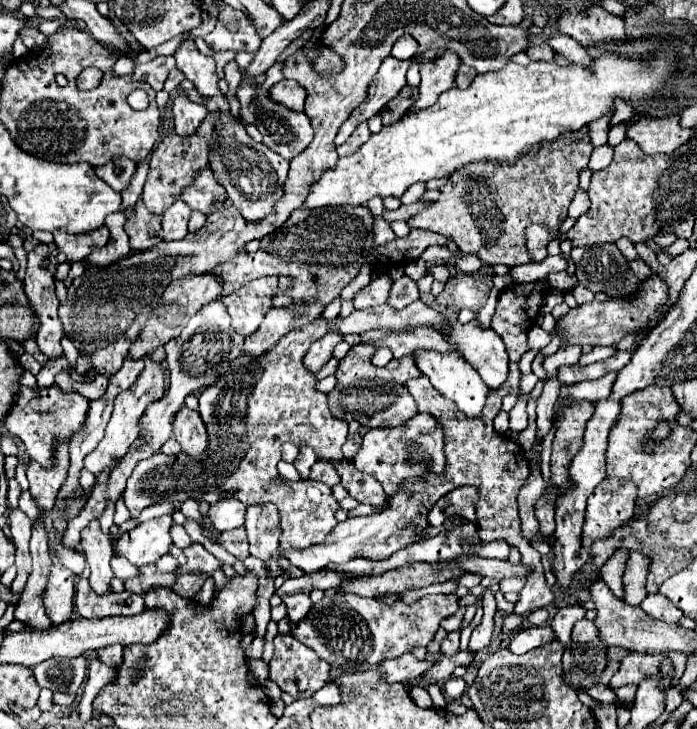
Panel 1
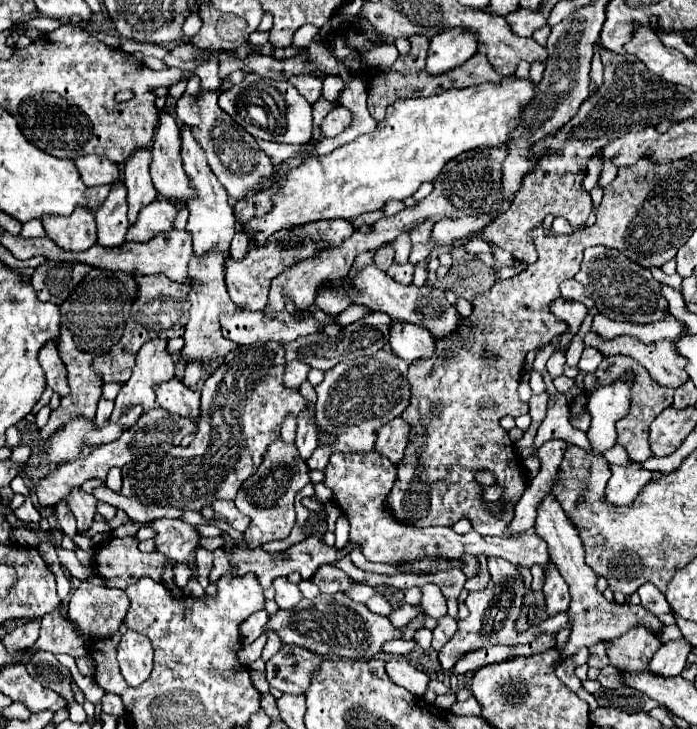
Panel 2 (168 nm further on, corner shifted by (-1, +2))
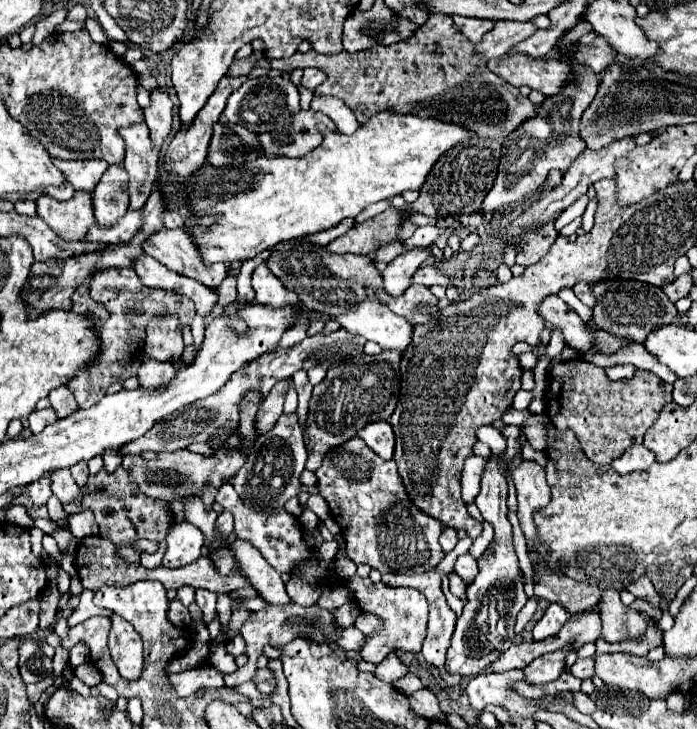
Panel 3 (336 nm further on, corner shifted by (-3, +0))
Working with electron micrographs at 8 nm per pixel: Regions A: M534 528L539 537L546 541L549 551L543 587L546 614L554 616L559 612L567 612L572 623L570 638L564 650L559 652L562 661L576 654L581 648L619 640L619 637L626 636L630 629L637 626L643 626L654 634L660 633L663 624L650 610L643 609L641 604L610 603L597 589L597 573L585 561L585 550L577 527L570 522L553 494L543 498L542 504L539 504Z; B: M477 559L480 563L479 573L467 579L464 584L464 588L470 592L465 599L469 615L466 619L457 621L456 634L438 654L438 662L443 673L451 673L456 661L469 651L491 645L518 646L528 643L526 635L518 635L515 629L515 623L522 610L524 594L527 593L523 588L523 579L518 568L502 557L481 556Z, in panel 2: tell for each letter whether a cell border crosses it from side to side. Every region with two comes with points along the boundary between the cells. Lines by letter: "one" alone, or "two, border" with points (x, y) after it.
A: two, border (549, 560), (557, 567), (567, 584), (570, 593), (567, 611)
B: two, border (487, 556), (486, 569), (490, 578), (481, 590), (472, 590), (470, 592)

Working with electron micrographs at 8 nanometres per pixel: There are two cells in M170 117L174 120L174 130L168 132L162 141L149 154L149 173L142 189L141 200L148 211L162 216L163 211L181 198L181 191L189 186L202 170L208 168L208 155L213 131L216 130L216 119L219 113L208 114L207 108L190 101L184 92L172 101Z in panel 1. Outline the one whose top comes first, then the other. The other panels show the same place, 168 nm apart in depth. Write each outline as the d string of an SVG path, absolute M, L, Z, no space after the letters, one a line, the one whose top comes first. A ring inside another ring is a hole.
M184 92L172 101L170 117L174 120L174 132L179 136L190 136L197 132L202 120L208 114L207 108L199 103L190 101Z
M218 112L207 114L202 120L201 126L197 128L197 132L190 136L179 136L174 131L168 132L149 154L149 173L140 196L148 211L162 216L165 209L181 198L181 191L184 190L184 187L189 186L197 174L209 167L209 147L210 142L212 142L213 131L216 130L217 118L219 118Z

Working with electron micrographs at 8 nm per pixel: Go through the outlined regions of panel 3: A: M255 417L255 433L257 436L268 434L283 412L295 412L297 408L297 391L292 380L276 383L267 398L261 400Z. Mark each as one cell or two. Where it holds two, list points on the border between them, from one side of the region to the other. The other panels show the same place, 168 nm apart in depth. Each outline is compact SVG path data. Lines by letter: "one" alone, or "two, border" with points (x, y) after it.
A: two, border (287, 380), (284, 401), (282, 403), (283, 411)

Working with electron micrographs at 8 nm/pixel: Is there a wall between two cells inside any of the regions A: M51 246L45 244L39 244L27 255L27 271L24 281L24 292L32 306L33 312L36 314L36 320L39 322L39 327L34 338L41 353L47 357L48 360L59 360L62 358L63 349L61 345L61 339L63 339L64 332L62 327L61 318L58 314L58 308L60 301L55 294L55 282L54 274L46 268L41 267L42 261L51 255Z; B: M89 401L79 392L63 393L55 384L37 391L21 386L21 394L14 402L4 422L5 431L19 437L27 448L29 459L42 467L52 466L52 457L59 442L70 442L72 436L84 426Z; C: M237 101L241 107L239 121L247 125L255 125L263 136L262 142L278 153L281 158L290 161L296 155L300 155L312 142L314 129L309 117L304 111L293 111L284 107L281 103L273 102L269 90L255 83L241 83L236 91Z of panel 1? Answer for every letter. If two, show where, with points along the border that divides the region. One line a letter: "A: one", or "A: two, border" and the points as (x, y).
A: one
B: one
C: one

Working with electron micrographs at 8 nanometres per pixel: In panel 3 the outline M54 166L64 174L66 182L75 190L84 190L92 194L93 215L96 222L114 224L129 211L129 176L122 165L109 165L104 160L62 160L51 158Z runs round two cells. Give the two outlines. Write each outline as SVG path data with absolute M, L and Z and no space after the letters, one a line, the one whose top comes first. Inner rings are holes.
M51 158L54 166L64 174L66 182L75 190L92 192L109 164L104 160L62 160Z
M109 165L93 188L92 208L96 222L114 224L129 211L129 176L122 165Z

